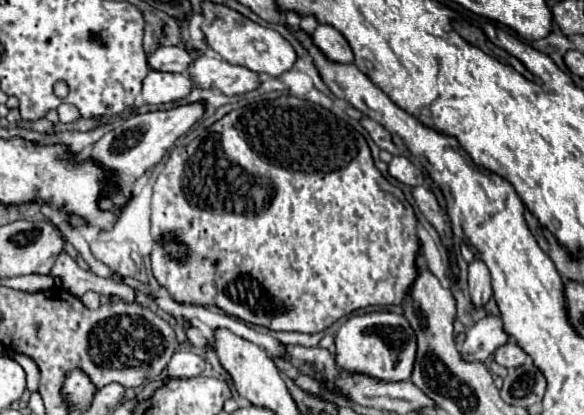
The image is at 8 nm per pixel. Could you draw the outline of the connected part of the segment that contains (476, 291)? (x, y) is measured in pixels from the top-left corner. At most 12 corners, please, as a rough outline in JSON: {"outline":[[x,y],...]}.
{"outline":[[483,261],[469,265],[469,297],[481,309],[493,297]]}

